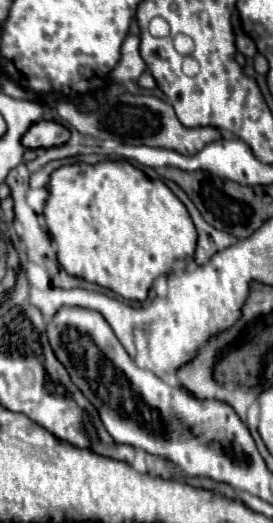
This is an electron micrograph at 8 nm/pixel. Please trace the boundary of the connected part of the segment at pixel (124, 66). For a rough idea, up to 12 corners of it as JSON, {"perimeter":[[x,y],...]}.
{"perimeter":[[129,34],[121,60],[111,72],[113,82],[139,80],[147,70],[139,36]]}

